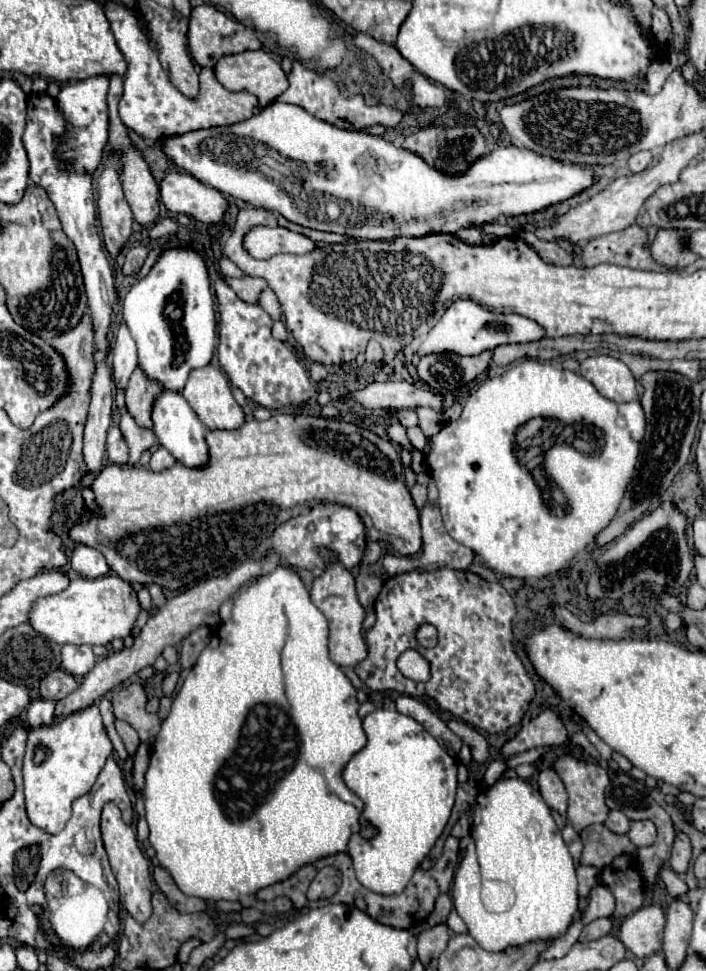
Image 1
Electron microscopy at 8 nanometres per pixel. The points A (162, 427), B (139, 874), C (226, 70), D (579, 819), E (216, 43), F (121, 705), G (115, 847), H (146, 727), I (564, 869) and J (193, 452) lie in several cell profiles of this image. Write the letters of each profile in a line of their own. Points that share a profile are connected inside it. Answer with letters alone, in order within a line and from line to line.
A J
B G
C
D
E
F H
I

